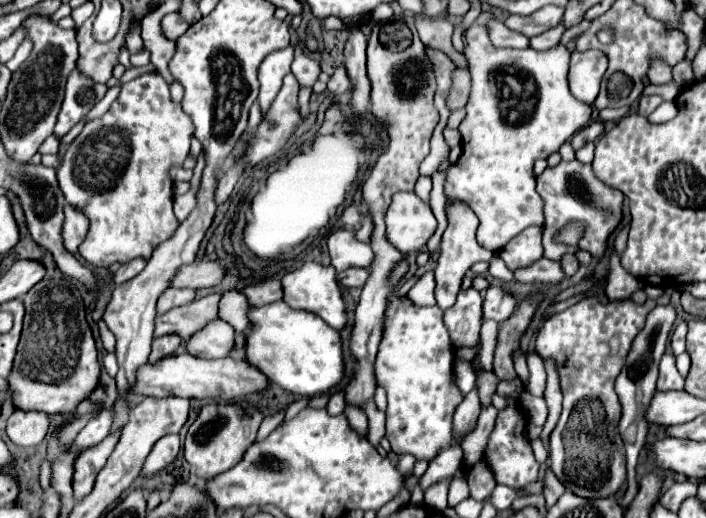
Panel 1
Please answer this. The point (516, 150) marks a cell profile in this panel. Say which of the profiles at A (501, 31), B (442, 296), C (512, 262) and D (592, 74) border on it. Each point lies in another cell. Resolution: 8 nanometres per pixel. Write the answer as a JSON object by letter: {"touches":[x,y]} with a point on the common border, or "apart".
{"A":{"touches":[491,40]},"B":{"touches":[478,223]},"C":{"touches":[517,235]},"D":{"touches":[569,88]}}

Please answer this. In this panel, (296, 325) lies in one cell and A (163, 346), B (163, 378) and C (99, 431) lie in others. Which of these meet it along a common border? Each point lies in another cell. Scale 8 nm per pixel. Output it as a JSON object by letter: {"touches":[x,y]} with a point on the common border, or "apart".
{"A":"apart","B":{"touches":[259,369]},"C":"apart"}

